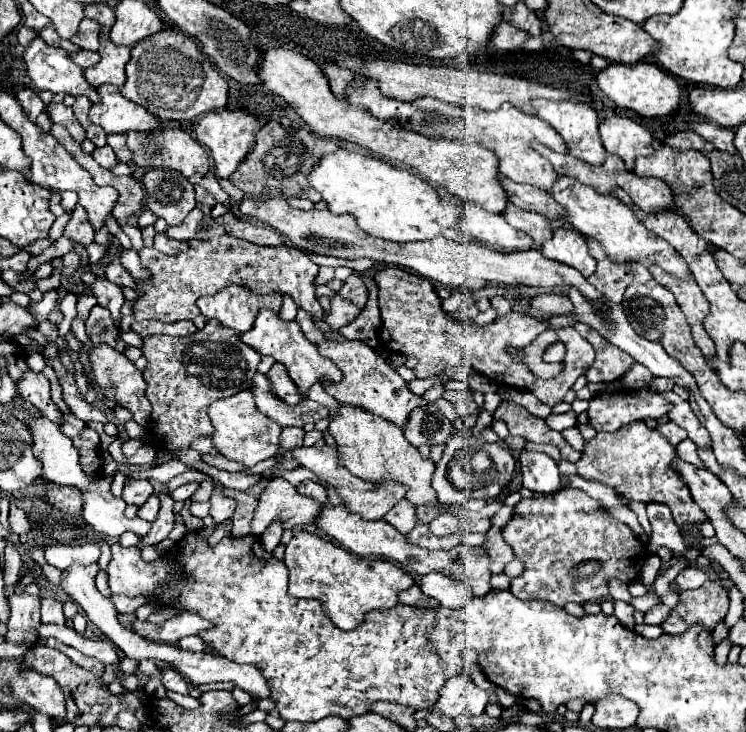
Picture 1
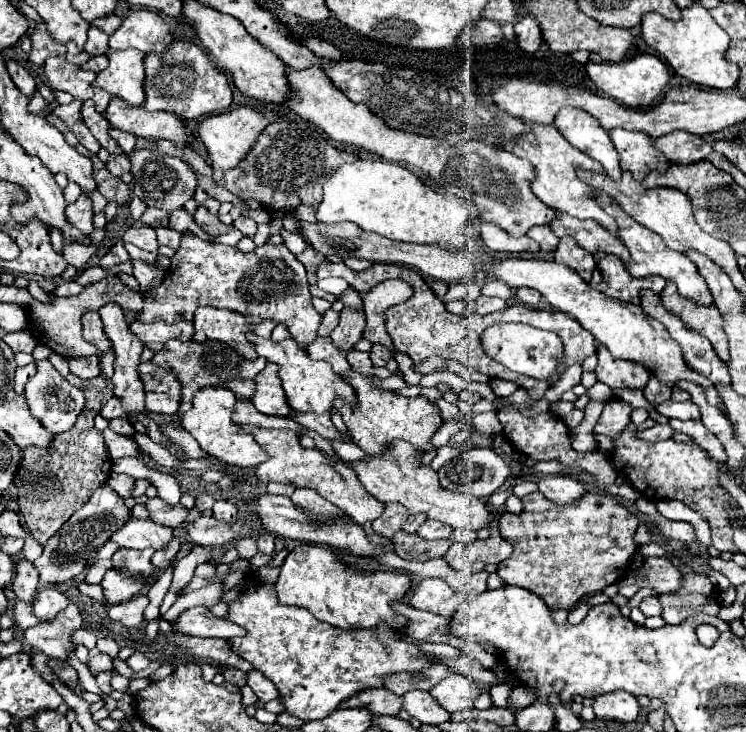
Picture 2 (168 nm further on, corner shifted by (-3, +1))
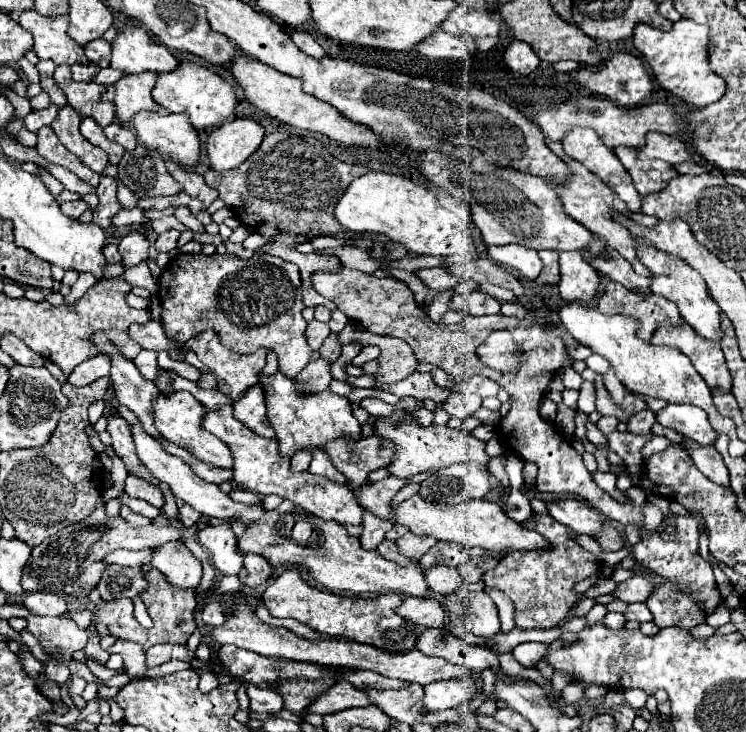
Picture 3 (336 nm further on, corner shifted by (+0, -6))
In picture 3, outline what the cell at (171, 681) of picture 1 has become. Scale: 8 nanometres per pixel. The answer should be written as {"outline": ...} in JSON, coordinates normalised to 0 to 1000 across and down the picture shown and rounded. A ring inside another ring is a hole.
{"outline":[[[115,896],[115,910],[119,911],[121,917],[126,923],[135,926],[138,929],[150,926],[150,923],[155,923],[155,921],[164,921],[161,915],[145,915],[145,913],[138,911],[129,902],[123,902],[121,896]]]}

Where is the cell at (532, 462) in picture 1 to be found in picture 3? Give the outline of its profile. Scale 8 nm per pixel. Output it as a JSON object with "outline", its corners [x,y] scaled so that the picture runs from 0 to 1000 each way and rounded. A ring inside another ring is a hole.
{"outline":[[[751,683],[735,689],[735,699],[740,708],[745,708],[751,716],[761,719],[769,727],[788,730],[794,735],[802,732],[807,721],[807,702],[794,697],[780,683]]]}

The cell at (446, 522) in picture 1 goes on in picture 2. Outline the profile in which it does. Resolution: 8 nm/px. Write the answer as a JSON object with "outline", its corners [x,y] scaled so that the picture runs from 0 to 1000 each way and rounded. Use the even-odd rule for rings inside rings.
{"outline":[[[570,712],[562,723],[559,723],[559,731],[570,734],[570,736],[602,736],[607,728],[607,723],[602,717],[594,717],[588,712]]]}

